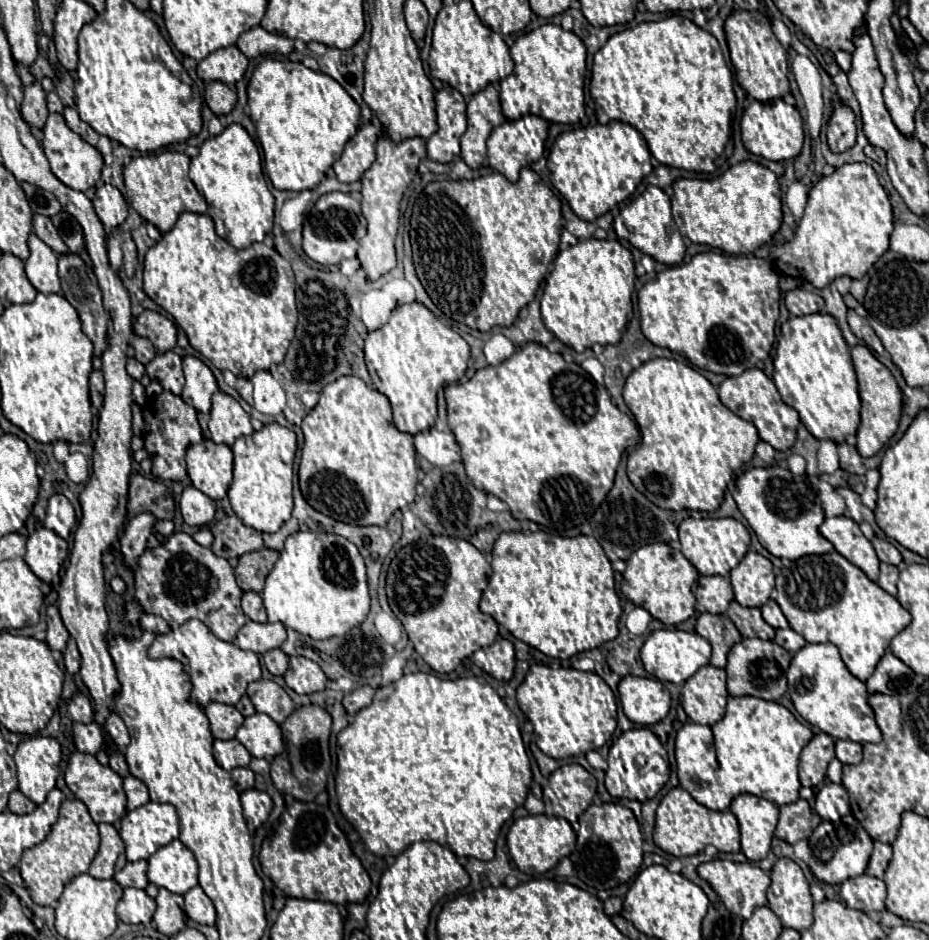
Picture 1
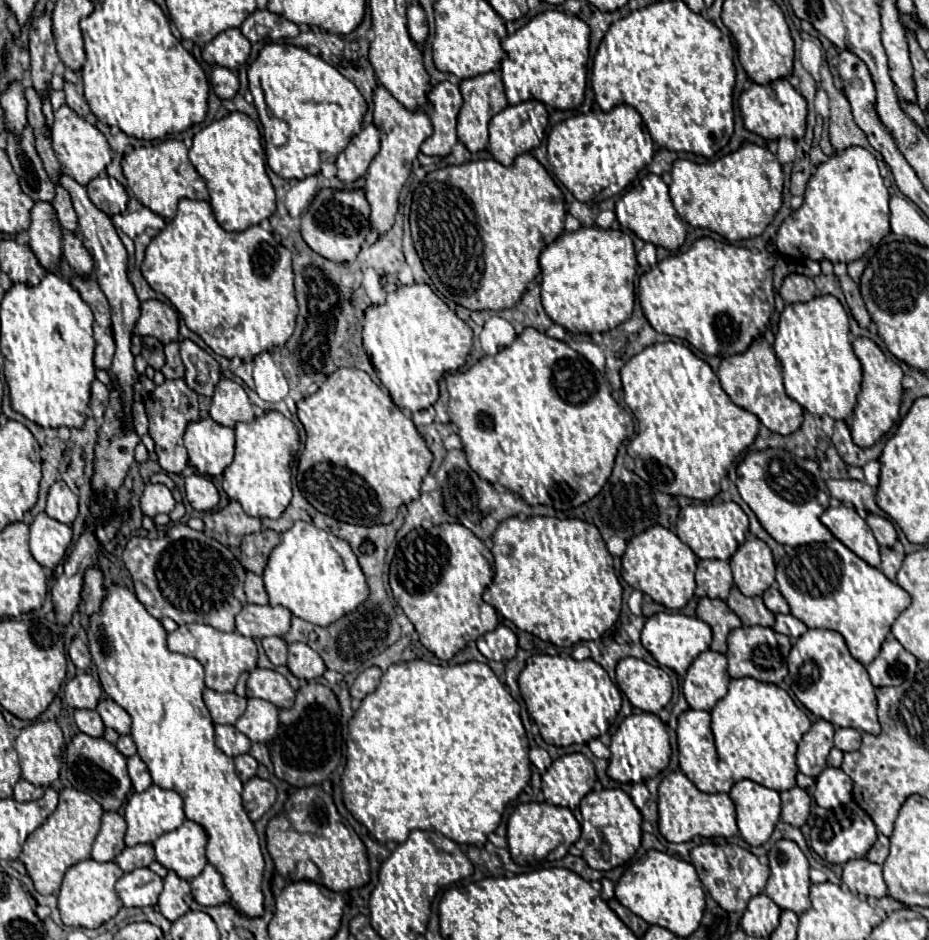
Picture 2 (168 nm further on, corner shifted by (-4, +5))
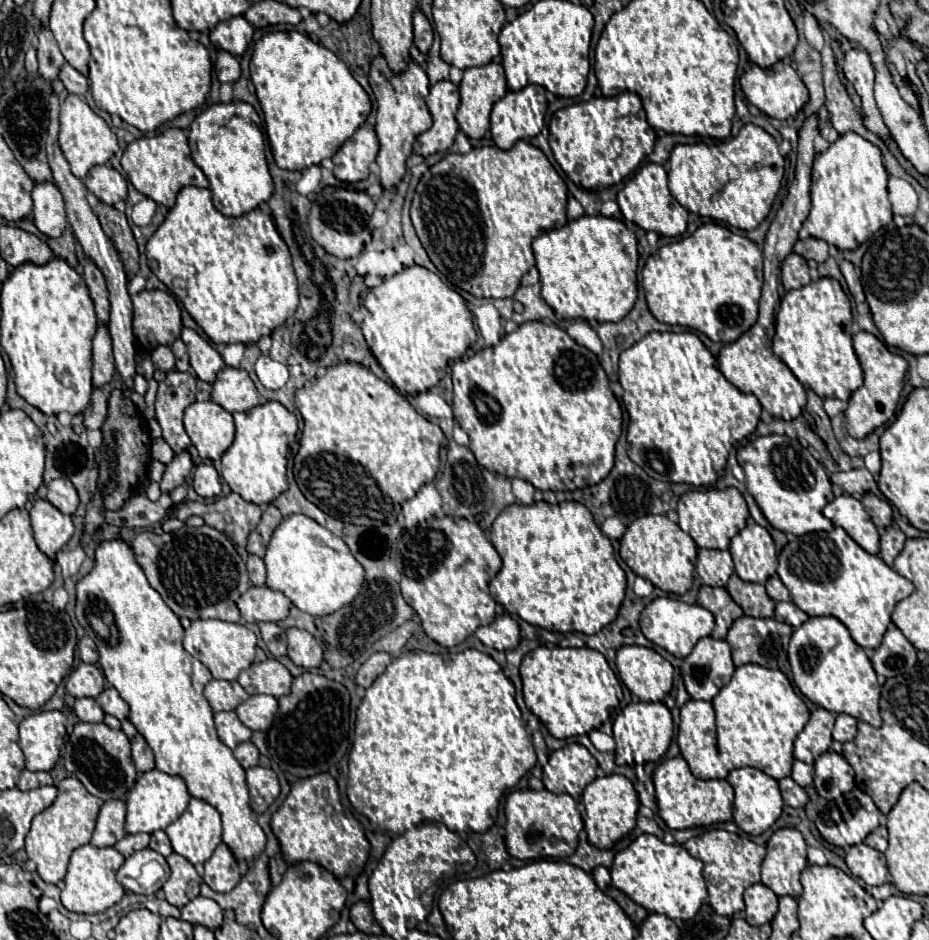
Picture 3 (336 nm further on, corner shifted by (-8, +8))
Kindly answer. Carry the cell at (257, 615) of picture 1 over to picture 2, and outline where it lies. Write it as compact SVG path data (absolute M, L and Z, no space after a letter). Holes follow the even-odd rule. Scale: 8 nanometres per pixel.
M247 572L245 596L247 596L249 604L259 604L259 606L267 604L267 592L265 592L265 584L263 584L261 576L257 576L253 572Z

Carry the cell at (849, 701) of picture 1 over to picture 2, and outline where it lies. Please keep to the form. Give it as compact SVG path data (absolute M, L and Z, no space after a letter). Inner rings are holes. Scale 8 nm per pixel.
M821 628L807 630L791 648L789 676L797 700L817 718L823 718L837 728L857 728L875 736L881 732L875 688L867 678L865 666L849 654L839 632Z

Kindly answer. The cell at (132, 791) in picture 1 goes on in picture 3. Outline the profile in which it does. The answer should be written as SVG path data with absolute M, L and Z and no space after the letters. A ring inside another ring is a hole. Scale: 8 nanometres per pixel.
M135 735L133 737L133 761L135 761L135 767L139 771L149 771L155 767L155 759L153 759L153 751L151 747L147 745L147 741L143 739L143 735Z

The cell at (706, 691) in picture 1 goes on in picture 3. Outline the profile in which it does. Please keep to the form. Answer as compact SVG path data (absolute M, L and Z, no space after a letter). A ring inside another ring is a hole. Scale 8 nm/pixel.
M703 637L681 665L683 683L691 699L711 701L733 677L731 647L725 639Z

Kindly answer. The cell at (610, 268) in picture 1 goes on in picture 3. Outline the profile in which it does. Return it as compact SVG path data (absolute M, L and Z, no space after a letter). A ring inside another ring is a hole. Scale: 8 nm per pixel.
M581 215L559 229L533 239L533 253L541 275L541 297L563 319L589 319L597 323L619 321L638 297L639 253L635 233L623 221L603 215Z

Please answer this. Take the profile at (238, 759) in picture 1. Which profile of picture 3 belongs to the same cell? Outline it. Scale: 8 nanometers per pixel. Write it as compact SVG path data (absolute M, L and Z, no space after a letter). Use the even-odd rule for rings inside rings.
M233 711L215 713L215 727L217 727L219 739L221 739L229 749L235 749L239 743L251 739L251 729L245 727Z

